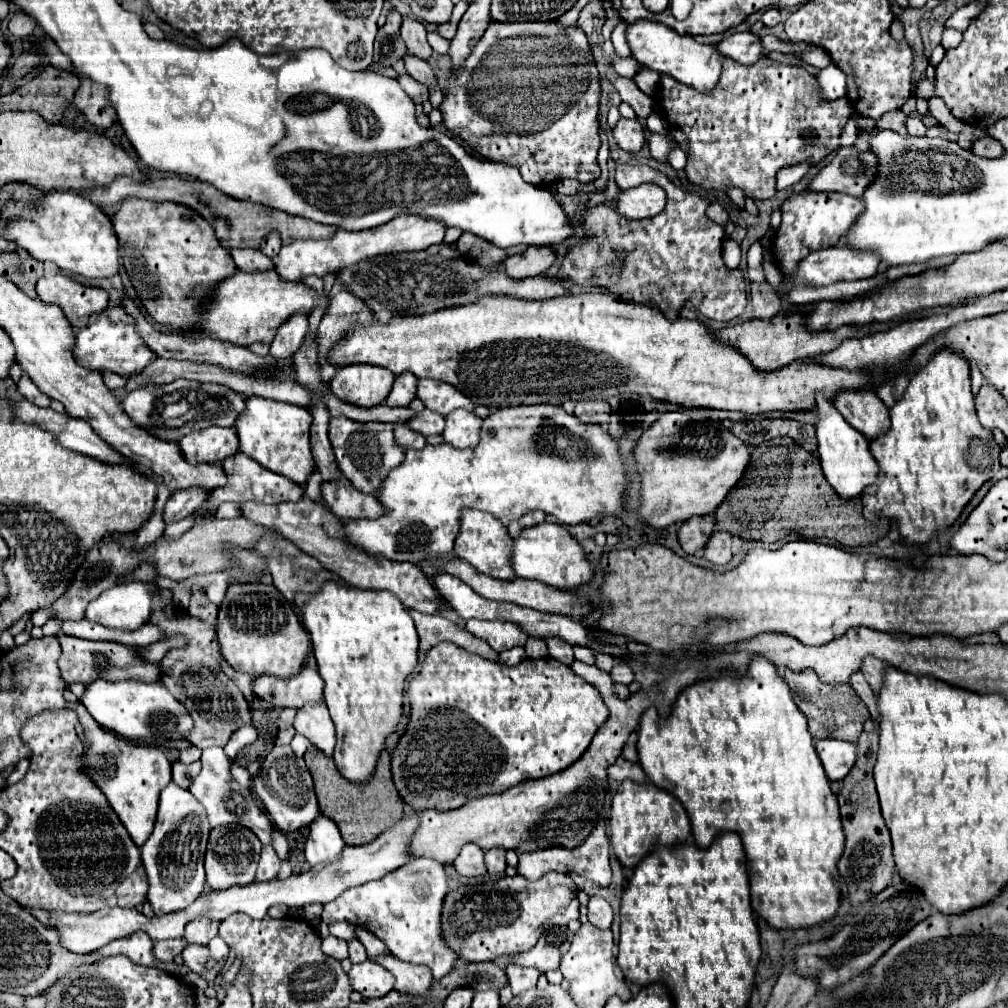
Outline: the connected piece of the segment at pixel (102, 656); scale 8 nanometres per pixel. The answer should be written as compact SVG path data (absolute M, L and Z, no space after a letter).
M56 633L56 639L60 641L62 655L58 661L58 667L62 671L62 679L70 683L84 683L90 685L96 679L106 679L106 681L120 681L120 679L138 679L144 683L152 683L160 679L160 665L146 663L138 649L128 649L126 645L120 643L104 643L104 641L86 641L78 639L72 635Z

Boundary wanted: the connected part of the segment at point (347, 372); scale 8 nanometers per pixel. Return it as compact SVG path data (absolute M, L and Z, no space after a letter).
M346 365L344 369L338 369L330 383L330 391L346 403L372 407L380 405L388 397L394 377L396 375L384 367Z

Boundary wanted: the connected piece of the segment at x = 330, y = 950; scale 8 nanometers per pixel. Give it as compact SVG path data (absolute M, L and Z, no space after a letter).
M328 935L324 941L322 941L322 951L328 955L328 957L334 957L336 961L342 961L348 957L348 943L342 941L342 939L336 939L332 935Z

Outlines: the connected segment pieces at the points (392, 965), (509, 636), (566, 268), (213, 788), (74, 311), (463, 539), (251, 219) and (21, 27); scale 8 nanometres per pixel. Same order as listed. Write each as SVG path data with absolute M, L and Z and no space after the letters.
M380 955L374 961L380 963L384 969L388 969L396 977L396 985L394 985L396 991L412 993L412 995L428 995L432 973L426 965L404 963L392 955Z
M470 619L466 623L466 629L478 637L484 639L494 651L502 653L506 649L518 647L526 643L526 633L520 631L518 625L508 623L508 621L480 621L480 619Z
M618 165L616 183L618 183L618 189L630 189L630 187L638 187L642 183L660 185L668 195L664 211L654 217L648 217L648 219L628 219L628 217L612 211L610 207L586 209L582 213L582 219L584 219L584 231L588 233L588 237L566 255L558 277L564 281L578 283L578 269L582 265L584 267L582 281L586 281L584 285L604 287L610 293L616 293L620 299L656 307L668 319L676 319L680 307L686 301L690 301L700 311L700 315L714 319L714 321L728 323L728 321L740 317L748 303L746 283L744 283L740 269L728 269L722 261L724 227L706 217L708 199L704 199L696 193L682 191L672 181L668 181L668 177L664 173L660 173L648 165Z
M208 747L202 751L202 773L194 779L190 793L206 807L208 813L208 821L212 827L216 825L228 825L228 823L240 823L248 829L252 829L258 839L262 841L262 845L270 845L272 843L272 831L274 831L274 823L268 819L268 815L256 805L256 801L252 799L250 791L246 791L244 787L240 787L232 775L230 775L230 761L224 755L222 747Z
M62 273L54 277L42 277L36 283L36 293L40 301L58 305L76 329L88 325L88 317L92 313L100 313L108 307L108 293L104 289L86 287Z
M464 509L460 535L454 543L454 553L462 561L468 561L474 569L478 569L484 575L504 579L504 581L516 579L516 573L512 569L512 563L510 563L510 559L512 559L512 537L510 537L506 525L490 513L476 511L476 509Z
M116 177L108 187L96 187L96 189L92 189L92 193L86 191L86 199L96 203L98 207L118 205L126 199L152 199L152 201L172 201L172 203L188 205L190 209L200 213L212 225L212 229L216 231L216 239L220 241L220 245L224 249L246 249L246 247L260 249L262 239L270 231L278 231L282 237L282 243L288 243L288 241L296 241L296 239L332 237L338 229L338 227L330 227L330 225L320 225L320 223L304 219L304 217L292 217L284 211L278 211L272 207L262 207L258 203L238 201L238 199L232 199L232 197L220 193L216 187L212 187L204 181L182 179L182 177L162 177L162 179L146 179L146 181L138 181L138 179L130 179L130 177Z
M18 11L18 13L10 19L10 23L8 23L8 29L10 29L10 33L12 33L14 37L28 37L28 35L32 35L34 27L36 27L34 17L32 17L32 15L24 15L22 11Z

